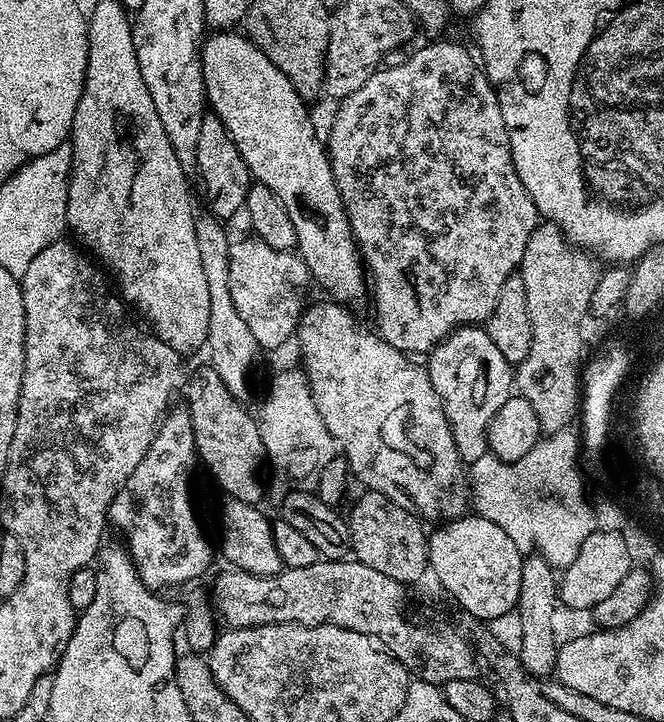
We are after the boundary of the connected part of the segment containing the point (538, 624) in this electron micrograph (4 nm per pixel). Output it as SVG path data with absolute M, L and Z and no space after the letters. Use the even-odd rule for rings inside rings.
M537 554L524 556L522 566L522 586L518 590L518 602L514 609L520 615L520 648L518 655L521 666L529 677L548 678L556 670L556 608L558 604L558 572L548 564L548 560Z

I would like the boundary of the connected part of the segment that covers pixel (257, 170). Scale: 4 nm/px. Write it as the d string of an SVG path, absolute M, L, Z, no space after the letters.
M216 30L211 35L203 41L200 50L200 65L204 71L204 95L211 115L220 119L222 126L230 134L234 146L238 146L238 154L242 154L242 158L248 167L248 173L252 176L253 181L265 184L270 190L274 190L274 194L278 194L282 206L286 206L286 214L290 214L290 219L294 222L298 255L306 262L308 273L312 275L313 281L317 285L320 283L332 295L329 297L333 301L349 302L348 300L360 300L363 296L365 299L369 295L370 284L366 279L364 261L360 258L360 249L356 247L356 240L352 236L352 227L348 221L348 215L344 209L340 191L334 182L332 164L328 160L328 150L325 141L321 137L320 140L316 137L316 128L312 125L311 114L308 113L309 105L298 94L298 90L294 90L294 86L290 86L290 78L286 78L286 74L282 74L282 70L278 70L278 66L274 66L274 62L270 62L270 58L266 58L266 54L262 54L262 50L258 50L258 46L254 46L254 42L248 39L247 35L241 34L236 30Z

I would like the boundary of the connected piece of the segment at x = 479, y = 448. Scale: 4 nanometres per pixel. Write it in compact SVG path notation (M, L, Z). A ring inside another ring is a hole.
M480 326L454 329L427 353L426 360L428 377L442 402L442 410L454 434L454 446L458 446L458 454L465 465L471 466L478 462L478 458L489 455L490 422L514 394L513 365L502 358L498 346L490 342L490 334Z

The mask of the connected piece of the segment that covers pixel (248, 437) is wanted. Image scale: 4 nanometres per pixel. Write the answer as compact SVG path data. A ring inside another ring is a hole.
M204 366L186 380L190 414L190 426L194 426L194 442L199 463L216 479L225 497L259 505L264 496L264 484L260 481L260 467L265 467L264 443L255 415L244 409L237 396L226 390L226 382L218 378L218 370Z

